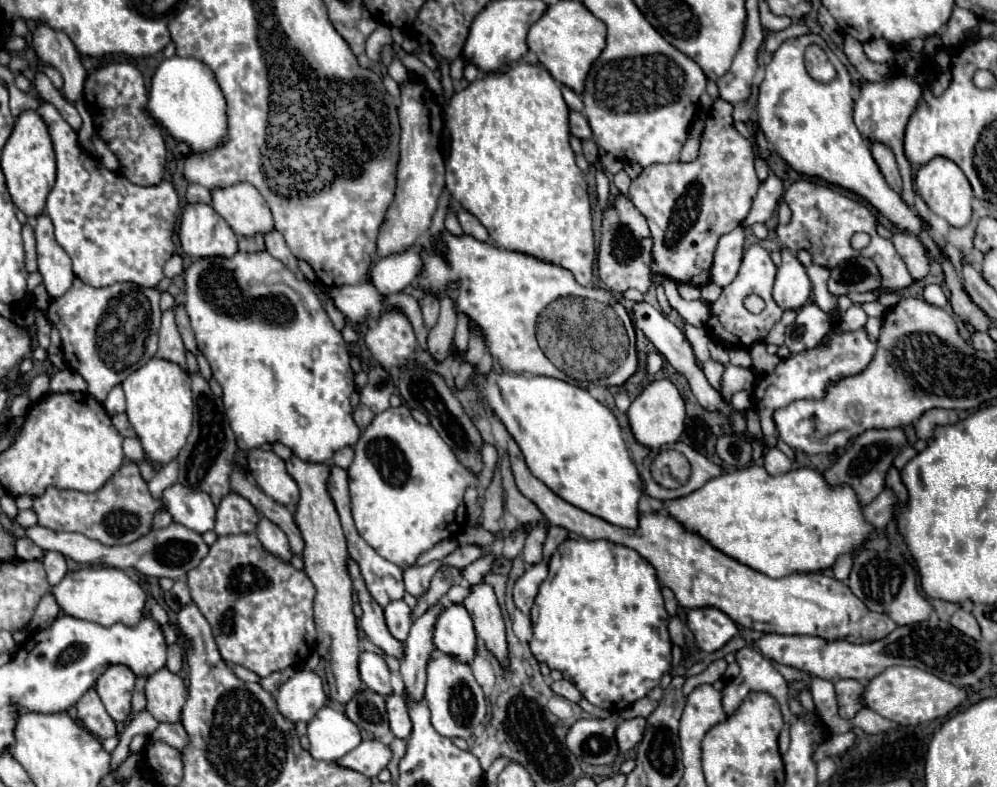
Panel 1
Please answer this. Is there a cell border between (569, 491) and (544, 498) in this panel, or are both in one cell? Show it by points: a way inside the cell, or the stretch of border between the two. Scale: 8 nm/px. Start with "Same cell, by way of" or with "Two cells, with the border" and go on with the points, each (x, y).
Two cells, with the border (526, 464), (534, 474), (534, 477), (545, 483), (558, 497), (571, 503), (574, 507), (586, 511), (586, 513), (600, 517)

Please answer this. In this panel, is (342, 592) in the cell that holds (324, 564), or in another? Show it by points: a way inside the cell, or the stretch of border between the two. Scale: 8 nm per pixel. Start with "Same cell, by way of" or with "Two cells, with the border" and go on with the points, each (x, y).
Same cell, by way of (332, 577)

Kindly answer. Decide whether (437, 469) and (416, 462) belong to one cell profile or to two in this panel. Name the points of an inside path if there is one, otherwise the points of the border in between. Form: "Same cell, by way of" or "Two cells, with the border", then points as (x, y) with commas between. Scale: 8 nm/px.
Same cell, by way of (419, 465)

